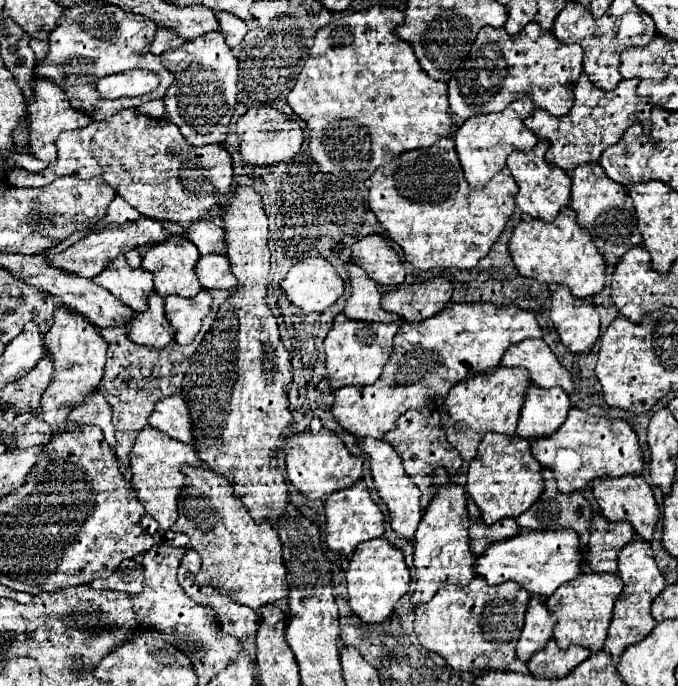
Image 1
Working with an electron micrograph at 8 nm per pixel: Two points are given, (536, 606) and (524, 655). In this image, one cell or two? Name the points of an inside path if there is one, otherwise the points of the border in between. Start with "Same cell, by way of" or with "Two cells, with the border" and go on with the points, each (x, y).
Same cell, by way of (546, 633), (535, 645)

